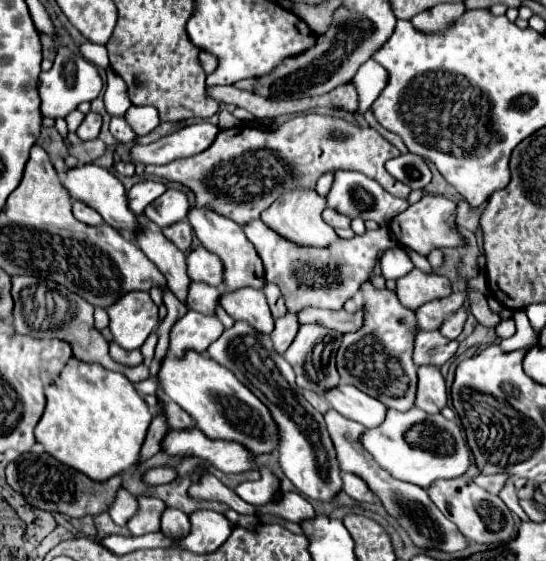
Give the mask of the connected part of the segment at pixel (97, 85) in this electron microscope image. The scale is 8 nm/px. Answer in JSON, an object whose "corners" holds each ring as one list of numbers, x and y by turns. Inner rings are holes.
{"corners":[[61,45,55,51,55,61,51,71,41,73,39,77,39,95,41,95,41,113,45,117,65,117,73,109,77,109,83,101,93,101,101,91,101,77,97,73,97,67,89,63,79,53,73,53,69,47]]}

